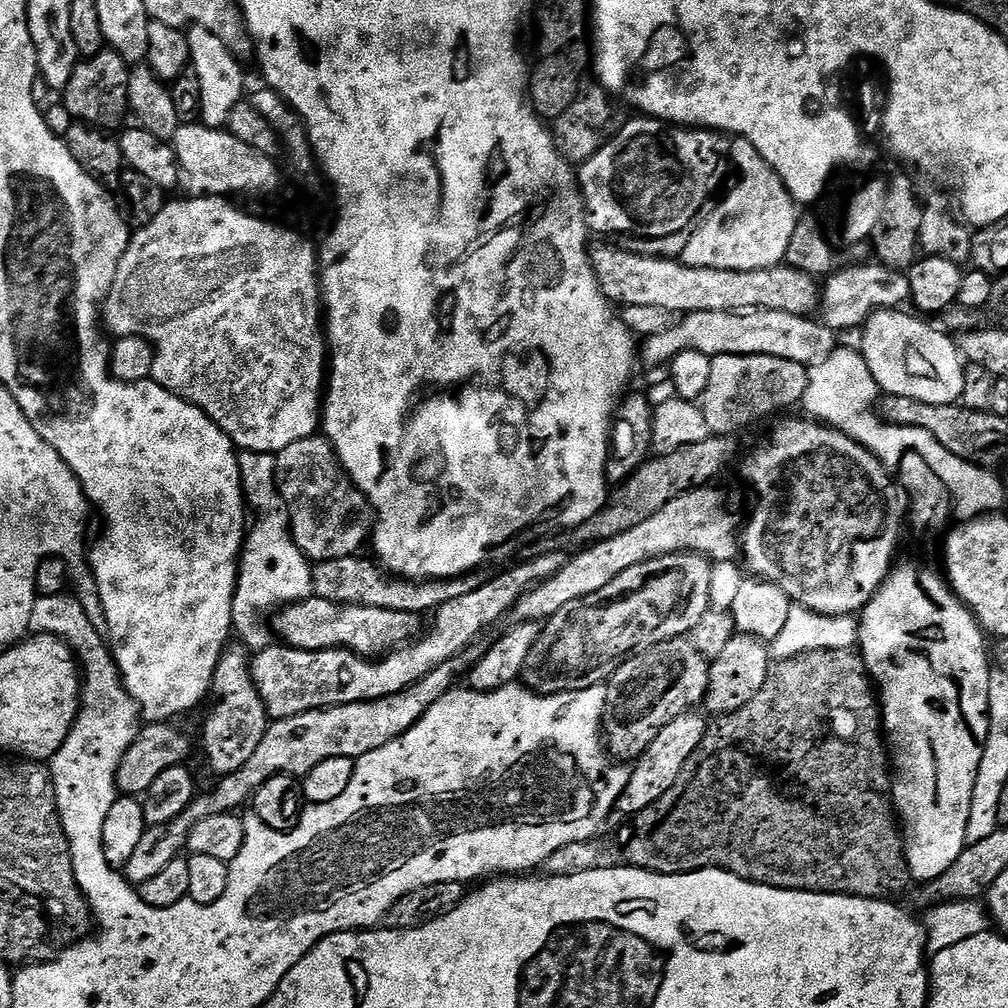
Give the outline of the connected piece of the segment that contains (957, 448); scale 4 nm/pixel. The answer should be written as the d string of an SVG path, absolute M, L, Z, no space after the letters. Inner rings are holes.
M885 393L878 400L878 415L887 424L900 428L922 428L934 434L934 438L948 452L970 464L993 466L1000 460L996 453L996 440L990 433L984 432L985 413L972 411L961 404L932 404L918 402L914 398Z

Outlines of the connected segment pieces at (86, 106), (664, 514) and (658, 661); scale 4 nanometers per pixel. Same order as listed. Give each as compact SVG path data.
M111 50L81 59L76 65L74 74L70 74L70 82L62 90L64 108L72 115L71 119L82 124L91 124L92 127L101 130L119 129L125 123L123 122L124 115L127 117L130 112L128 106L129 71L130 65L117 52Z
M716 486L691 488L678 498L666 502L666 506L662 506L658 514L646 518L646 522L609 540L597 540L581 547L573 560L572 557L565 559L558 574L536 585L516 603L510 613L511 619L522 624L546 622L558 614L562 606L570 606L570 602L578 602L602 590L602 586L614 582L622 570L630 570L630 566L638 566L653 560L655 556L669 556L672 552L687 550L703 554L712 562L735 561L742 548L742 540L738 535L741 528L742 520L728 509L723 494Z
M679 636L666 642L658 642L650 646L650 650L637 652L631 656L621 668L607 681L608 697L604 703L603 735L606 737L606 747L613 757L620 762L632 762L658 738L662 726L674 722L683 712L703 705L704 695L708 692L708 659L705 658L695 639Z

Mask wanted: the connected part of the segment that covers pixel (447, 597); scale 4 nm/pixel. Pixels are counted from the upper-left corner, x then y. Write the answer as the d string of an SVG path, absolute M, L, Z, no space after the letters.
M340 554L335 558L319 561L312 569L314 595L335 604L432 614L446 602L454 602L454 598L463 598L464 595L478 590L478 586L482 586L486 579L485 573L477 570L463 576L453 576L451 580L409 580L389 574L375 559L363 560L362 556Z

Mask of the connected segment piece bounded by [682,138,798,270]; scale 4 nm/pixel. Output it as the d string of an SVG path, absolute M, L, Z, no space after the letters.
M736 138L730 144L730 160L740 171L740 181L732 193L709 214L704 225L684 244L685 264L714 270L762 270L785 263L790 238L798 223L798 205L786 190L782 178L754 150L746 139Z

